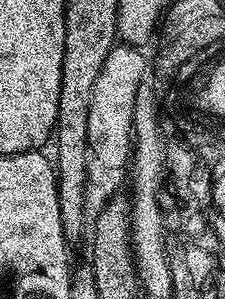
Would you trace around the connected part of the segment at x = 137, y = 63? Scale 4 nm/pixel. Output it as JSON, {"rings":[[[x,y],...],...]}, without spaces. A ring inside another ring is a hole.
{"rings":[[[128,43],[114,45],[104,60],[103,70],[95,79],[94,90],[91,91],[87,135],[91,135],[91,143],[99,157],[111,167],[129,163],[132,156],[134,107],[139,104],[139,85],[147,69],[145,57],[141,52],[143,51],[140,48]]]}

